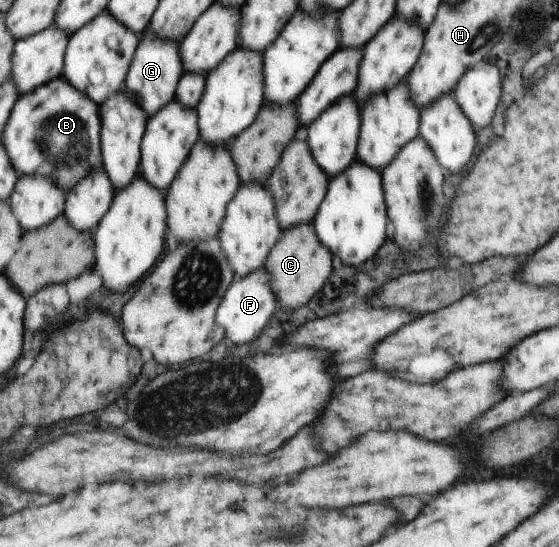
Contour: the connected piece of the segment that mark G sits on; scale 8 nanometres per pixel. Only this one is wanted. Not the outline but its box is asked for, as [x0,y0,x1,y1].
[125,29,184,117]

